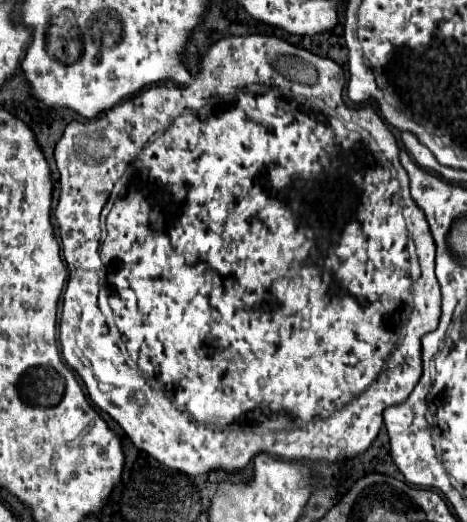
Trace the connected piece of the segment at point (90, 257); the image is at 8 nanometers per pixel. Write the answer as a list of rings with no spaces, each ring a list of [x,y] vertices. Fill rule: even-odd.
[[[261,34],[229,36],[219,40],[207,50],[207,54],[201,58],[201,72],[195,76],[191,86],[187,88],[171,84],[149,86],[131,98],[121,100],[121,104],[115,104],[101,118],[89,122],[77,120],[69,122],[61,140],[55,146],[59,188],[61,188],[59,202],[55,208],[55,220],[59,228],[63,258],[69,268],[67,288],[63,294],[63,312],[59,322],[59,342],[65,362],[85,382],[91,402],[95,406],[101,406],[101,410],[105,410],[115,422],[119,422],[119,426],[127,432],[127,436],[139,450],[145,450],[155,460],[173,470],[181,470],[191,476],[209,474],[211,470],[233,472],[245,468],[251,462],[251,458],[257,456],[259,452],[267,452],[289,460],[313,460],[313,462],[319,460],[335,462],[339,458],[357,456],[365,452],[379,434],[379,428],[383,426],[383,410],[391,404],[403,402],[419,382],[421,376],[419,340],[427,328],[429,332],[437,328],[441,316],[439,306],[441,292],[433,272],[435,270],[433,238],[429,234],[425,216],[421,214],[421,210],[417,210],[417,206],[413,206],[413,200],[409,196],[409,178],[399,164],[399,147],[393,133],[387,127],[387,123],[381,120],[381,115],[372,104],[352,108],[343,102],[343,86],[345,86],[343,68],[329,58],[321,58],[307,50],[295,48],[289,42],[275,36],[261,36]],[[131,164],[133,164],[131,180],[123,190],[119,202],[115,202],[111,212],[107,214],[107,238],[102,242],[100,216],[103,206],[107,204],[113,186]],[[273,174],[295,178],[291,178],[291,186],[279,188],[277,192],[271,178]],[[411,279],[413,280],[411,314],[407,321],[402,323],[399,336],[399,322],[405,310],[405,302],[409,302]],[[315,400],[321,402],[323,414],[311,418],[307,424],[301,422],[299,416],[303,416],[303,410],[311,406]]]

